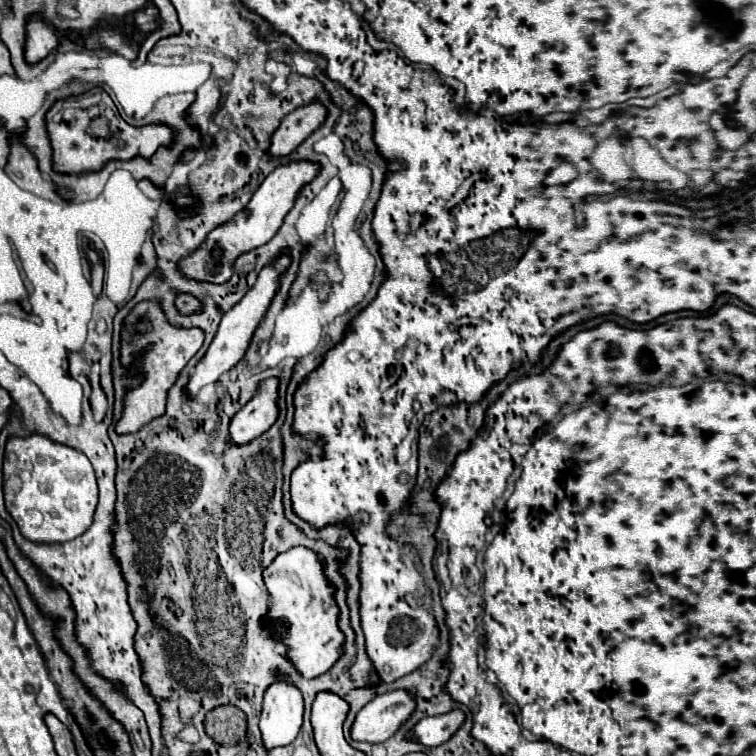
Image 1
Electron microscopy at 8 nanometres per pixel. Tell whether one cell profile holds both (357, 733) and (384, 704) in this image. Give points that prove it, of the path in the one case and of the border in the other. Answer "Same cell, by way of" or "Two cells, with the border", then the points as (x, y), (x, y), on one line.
Same cell, by way of (373, 714)

